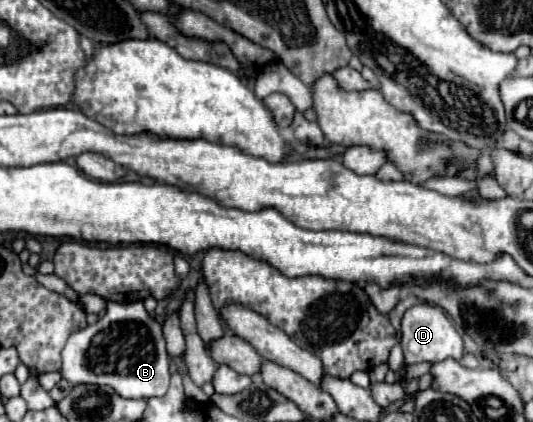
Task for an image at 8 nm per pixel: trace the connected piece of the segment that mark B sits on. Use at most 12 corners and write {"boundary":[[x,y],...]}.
{"boundary":[[109,301],[63,349],[71,385],[165,395],[161,325],[141,301]]}

